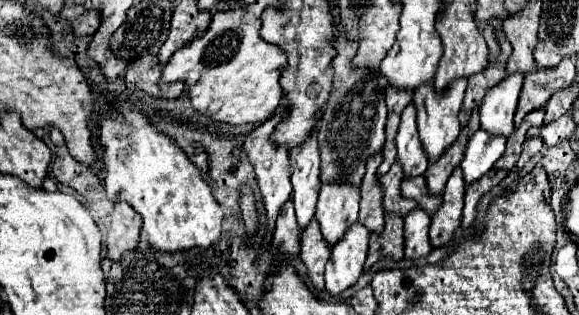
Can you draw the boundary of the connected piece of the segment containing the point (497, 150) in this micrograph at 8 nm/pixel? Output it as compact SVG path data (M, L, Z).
M481 129L471 137L465 159L461 163L465 185L473 185L479 181L485 173L491 171L495 161L505 153L505 141L503 137L491 137L489 133L483 133Z

